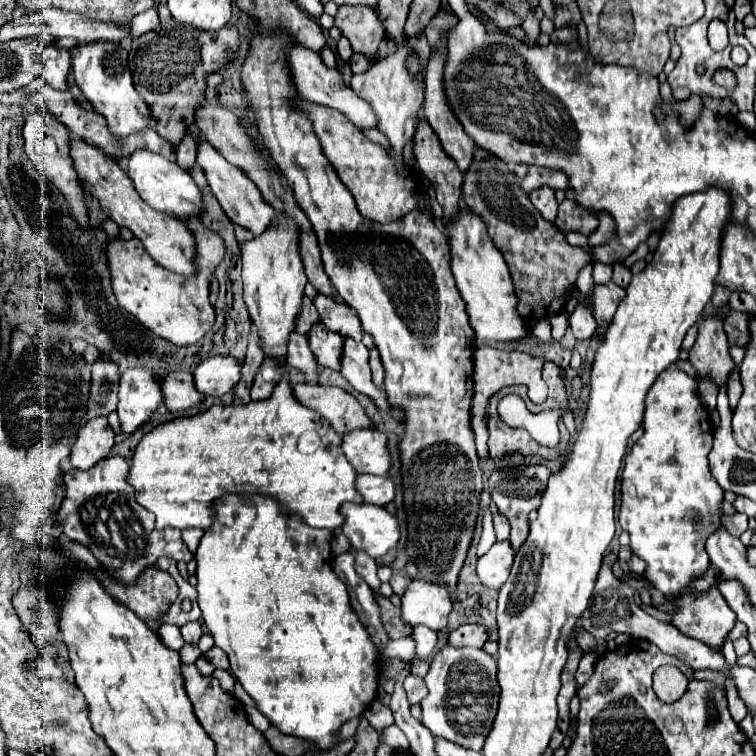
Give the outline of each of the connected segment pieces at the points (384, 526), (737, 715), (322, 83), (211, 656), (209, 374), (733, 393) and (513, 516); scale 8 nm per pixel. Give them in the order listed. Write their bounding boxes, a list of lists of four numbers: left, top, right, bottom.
[[343,503,401,559],[725,677,747,723],[287,45,377,129],[207,647,229,669],[193,357,241,397],[727,369,743,409],[487,465,551,549]]

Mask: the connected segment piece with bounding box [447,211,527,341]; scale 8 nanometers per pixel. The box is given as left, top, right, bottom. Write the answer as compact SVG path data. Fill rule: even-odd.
M459 213L447 227L451 237L451 271L457 281L457 289L467 305L469 323L477 341L521 341L527 337L527 321L517 313L517 297L511 283L509 269L495 249L487 243L487 229L483 221L473 213Z

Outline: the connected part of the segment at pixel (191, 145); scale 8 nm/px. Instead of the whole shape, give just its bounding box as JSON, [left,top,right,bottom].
[177,135,197,169]

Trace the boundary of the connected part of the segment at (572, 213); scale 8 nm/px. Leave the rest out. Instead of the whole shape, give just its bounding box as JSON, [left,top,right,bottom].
[555,199,599,235]

